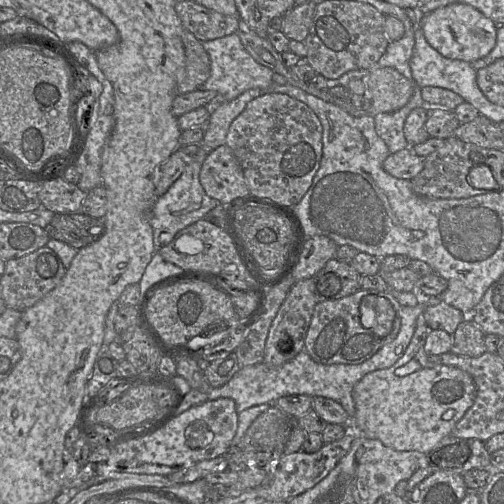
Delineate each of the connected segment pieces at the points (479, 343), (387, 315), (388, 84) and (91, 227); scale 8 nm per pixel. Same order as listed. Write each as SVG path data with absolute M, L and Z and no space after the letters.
M463 320L452 335L450 352L460 355L477 357L485 349L485 333L473 320Z
M368 295L361 301L362 325L381 337L386 337L392 331L395 315L394 307L385 298Z
M391 67L369 70L365 83L370 98L370 116L395 112L408 103L414 91L414 81Z
M81 212L55 213L44 228L50 238L80 249L97 239L105 230L104 219L98 219Z

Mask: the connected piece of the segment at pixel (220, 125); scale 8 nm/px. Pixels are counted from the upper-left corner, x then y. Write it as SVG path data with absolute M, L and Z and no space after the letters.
M250 89L237 98L219 105L209 115L200 148L208 155L212 150L224 145L231 122L242 113L251 100L266 93L267 89Z

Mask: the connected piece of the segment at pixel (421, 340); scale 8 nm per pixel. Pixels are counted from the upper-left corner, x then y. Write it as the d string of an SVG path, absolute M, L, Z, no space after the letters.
M419 316L413 337L402 357L389 368L368 373L355 385L352 396L356 412L351 421L358 435L378 439L398 451L419 451L426 454L451 434L456 423L472 406L476 395L472 377L459 368L435 364L429 360L424 350L429 330L424 317Z

